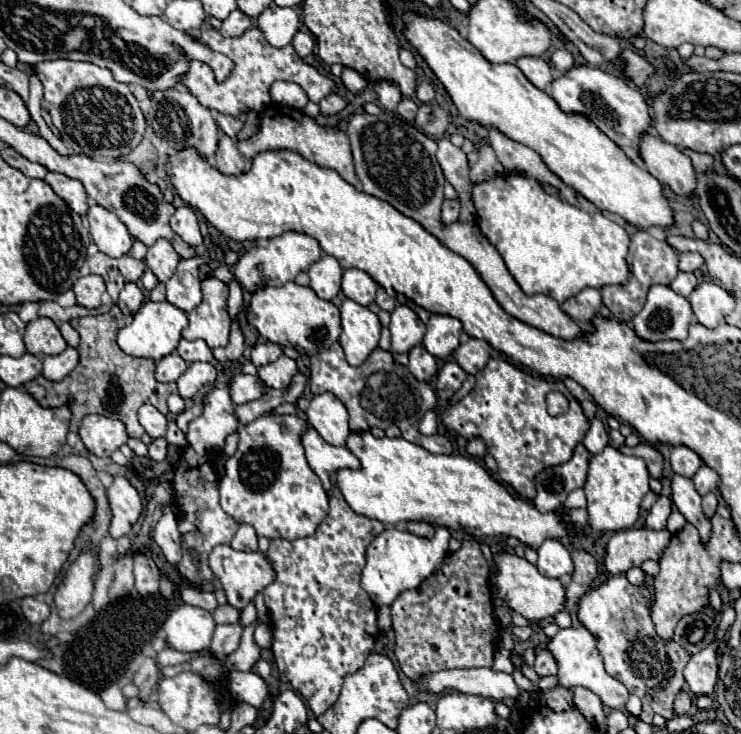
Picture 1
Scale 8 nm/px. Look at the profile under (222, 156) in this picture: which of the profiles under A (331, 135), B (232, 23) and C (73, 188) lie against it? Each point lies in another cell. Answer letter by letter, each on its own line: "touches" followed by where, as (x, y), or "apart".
A: touches (241, 153)
B: apart
C: apart

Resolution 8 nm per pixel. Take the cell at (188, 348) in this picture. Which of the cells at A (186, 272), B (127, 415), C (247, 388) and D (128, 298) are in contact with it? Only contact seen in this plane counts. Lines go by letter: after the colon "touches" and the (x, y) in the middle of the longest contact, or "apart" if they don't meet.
A: apart
B: apart
C: apart
D: apart

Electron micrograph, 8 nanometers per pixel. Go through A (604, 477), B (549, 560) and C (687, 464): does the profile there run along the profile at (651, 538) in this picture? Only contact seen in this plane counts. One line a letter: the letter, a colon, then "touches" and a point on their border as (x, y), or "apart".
A: touches (622, 529)
B: apart
C: apart

